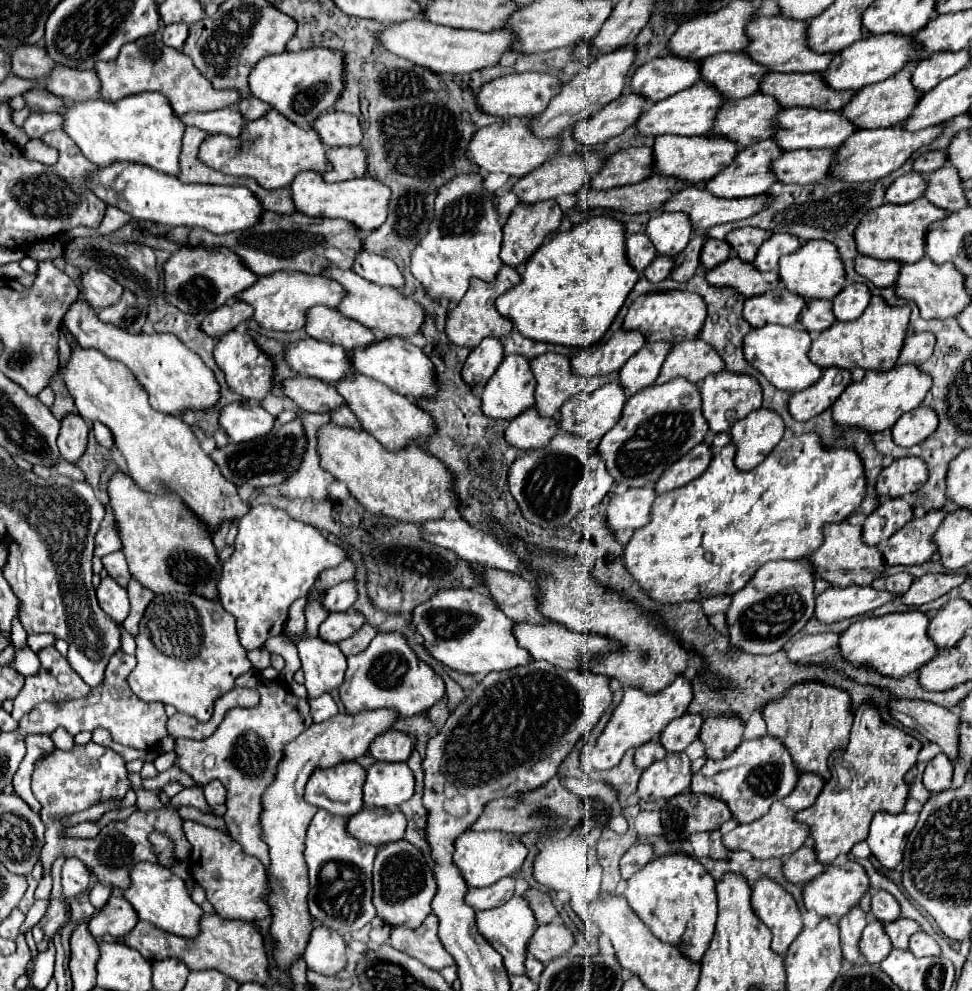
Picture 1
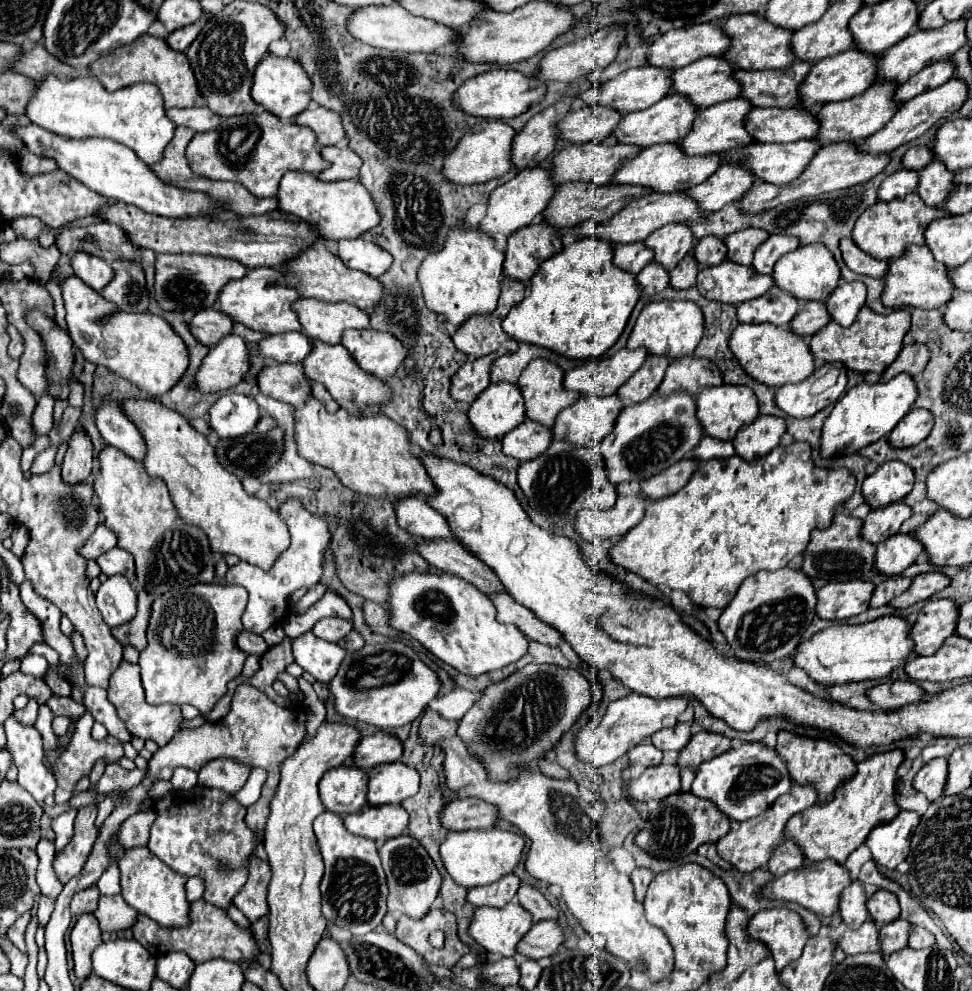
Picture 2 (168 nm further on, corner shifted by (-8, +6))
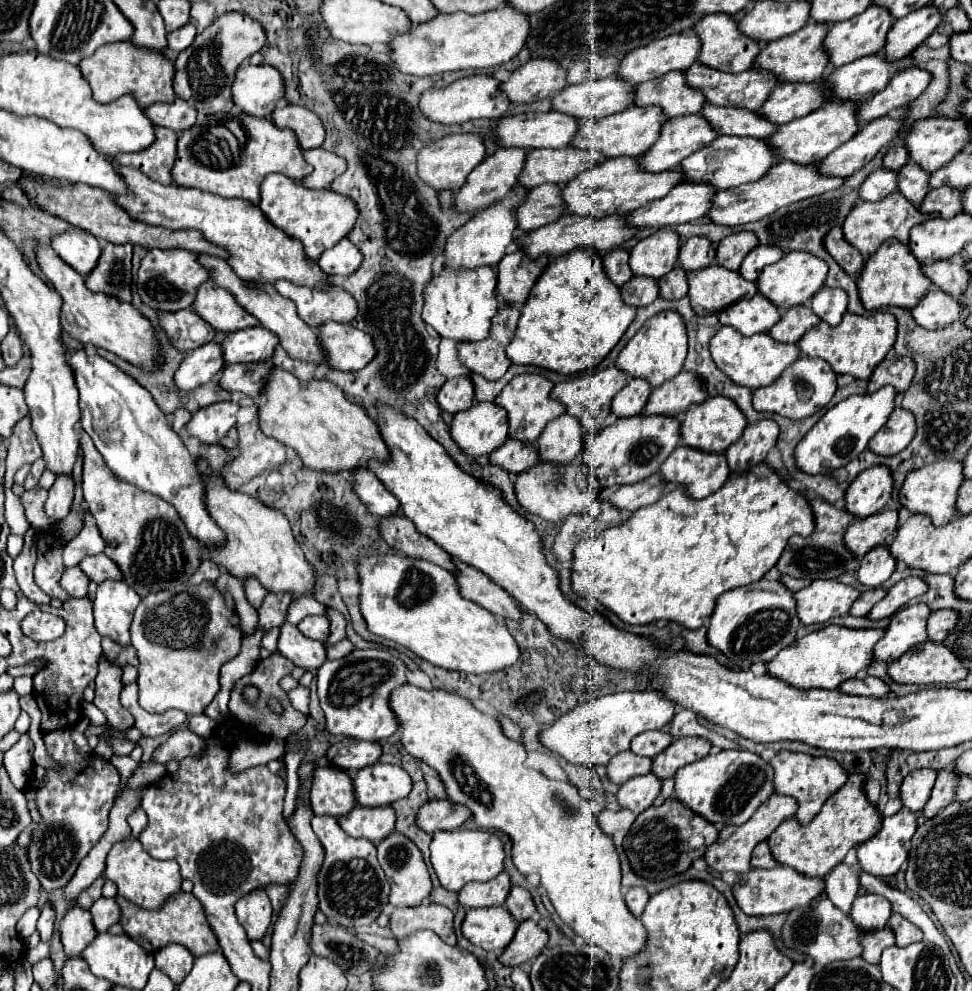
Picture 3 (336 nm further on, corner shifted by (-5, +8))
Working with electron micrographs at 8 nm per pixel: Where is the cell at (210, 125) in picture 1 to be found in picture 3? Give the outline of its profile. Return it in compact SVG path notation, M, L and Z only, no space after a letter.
M175 98L173 102L155 102L155 104L147 106L145 116L151 118L151 122L155 126L171 128L179 134L193 126L193 122L197 118L197 110L189 102Z

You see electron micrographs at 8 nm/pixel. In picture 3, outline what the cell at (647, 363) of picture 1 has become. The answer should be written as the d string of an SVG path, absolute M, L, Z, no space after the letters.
M631 378L631 380L627 382L627 386L613 398L613 402L611 402L611 412L613 412L617 418L637 416L637 414L645 408L649 394L651 394L649 382L645 382L645 380L641 380L641 378Z

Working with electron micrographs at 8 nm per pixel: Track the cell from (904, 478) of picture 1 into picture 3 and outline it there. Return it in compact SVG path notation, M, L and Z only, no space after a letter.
M887 466L863 470L845 490L845 510L855 518L867 518L887 506L893 478Z

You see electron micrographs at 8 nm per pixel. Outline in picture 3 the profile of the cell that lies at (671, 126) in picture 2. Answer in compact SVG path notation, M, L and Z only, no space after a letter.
M629 106L623 112L617 112L613 116L601 118L601 120L583 120L579 122L579 128L571 140L569 146L579 150L597 150L605 158L619 158L619 156L641 156L645 150L651 148L651 144L657 140L661 132L661 124L665 122L665 114L661 114L661 108L657 106Z

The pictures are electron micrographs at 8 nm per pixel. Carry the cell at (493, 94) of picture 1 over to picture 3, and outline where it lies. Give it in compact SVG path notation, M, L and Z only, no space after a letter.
M479 74L479 76L467 76L467 78L461 78L461 80L455 80L453 84L443 86L443 88L427 90L419 98L419 106L421 106L421 112L425 114L425 118L429 118L431 122L463 124L463 122L477 120L477 118L497 120L497 118L505 116L505 112L509 108L509 100L499 90L499 82L493 76Z

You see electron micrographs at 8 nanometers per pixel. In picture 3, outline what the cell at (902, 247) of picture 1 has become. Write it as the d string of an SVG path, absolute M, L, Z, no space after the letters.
M893 192L879 202L857 202L843 222L843 238L853 248L857 248L863 256L869 256L887 238L897 238L901 244L907 244L909 242L909 230L913 226L929 220L929 218L933 218L933 216L921 214L901 192Z

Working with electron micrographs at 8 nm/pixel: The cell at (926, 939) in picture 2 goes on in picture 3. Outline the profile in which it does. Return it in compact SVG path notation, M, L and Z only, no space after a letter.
M891 914L887 926L893 930L895 938L897 938L897 946L909 946L913 942L921 942L923 934L921 930L917 930L911 922L907 922L905 918L901 918L901 914Z

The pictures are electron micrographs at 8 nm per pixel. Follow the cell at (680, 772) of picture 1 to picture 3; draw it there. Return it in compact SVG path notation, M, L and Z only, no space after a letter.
M645 774L631 778L625 786L621 786L617 792L617 802L621 808L641 814L653 804L659 792L661 792L661 780L653 778L653 774Z

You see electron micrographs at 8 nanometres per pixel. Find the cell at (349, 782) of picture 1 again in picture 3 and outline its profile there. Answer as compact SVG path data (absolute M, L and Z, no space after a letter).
M325 766L315 768L313 784L309 792L311 810L317 816L345 816L357 806L353 782L347 772L339 768Z

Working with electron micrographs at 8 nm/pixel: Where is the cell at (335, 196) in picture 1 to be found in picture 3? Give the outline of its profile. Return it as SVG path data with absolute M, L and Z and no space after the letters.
M267 174L261 182L259 208L275 228L283 230L289 238L299 240L305 256L311 260L317 260L327 248L345 238L359 214L357 206L349 198L331 190L305 190L305 186L281 174Z

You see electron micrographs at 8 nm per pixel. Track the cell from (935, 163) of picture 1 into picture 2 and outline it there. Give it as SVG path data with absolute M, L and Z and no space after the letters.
M914 146L904 154L902 164L904 164L904 168L918 172L926 164L930 164L930 160L934 160L934 154L932 154L932 150L928 146Z

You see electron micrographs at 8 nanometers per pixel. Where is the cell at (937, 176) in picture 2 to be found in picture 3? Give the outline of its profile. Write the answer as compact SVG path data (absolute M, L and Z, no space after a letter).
M907 162L897 172L897 190L901 194L905 194L905 198L909 202L913 202L913 206L919 206L919 202L929 192L927 180L929 180L929 172L925 172L919 166L915 166L915 162Z

